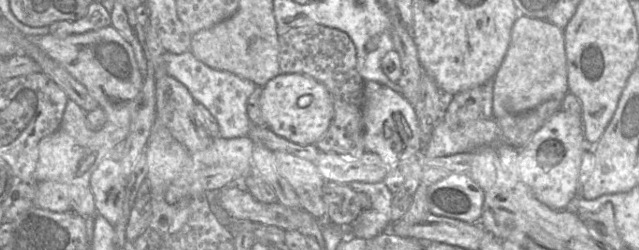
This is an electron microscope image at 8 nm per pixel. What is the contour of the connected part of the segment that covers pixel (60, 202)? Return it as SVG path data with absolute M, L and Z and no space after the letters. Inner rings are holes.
M112 26L65 37L48 33L26 38L83 84L106 114L104 127L91 130L87 125L87 112L68 100L59 128L39 143L39 159L34 172L34 205L53 212L92 216L96 214L96 207L90 188L91 175L100 162L110 156L115 146L126 139L133 102L143 84L133 48Z

